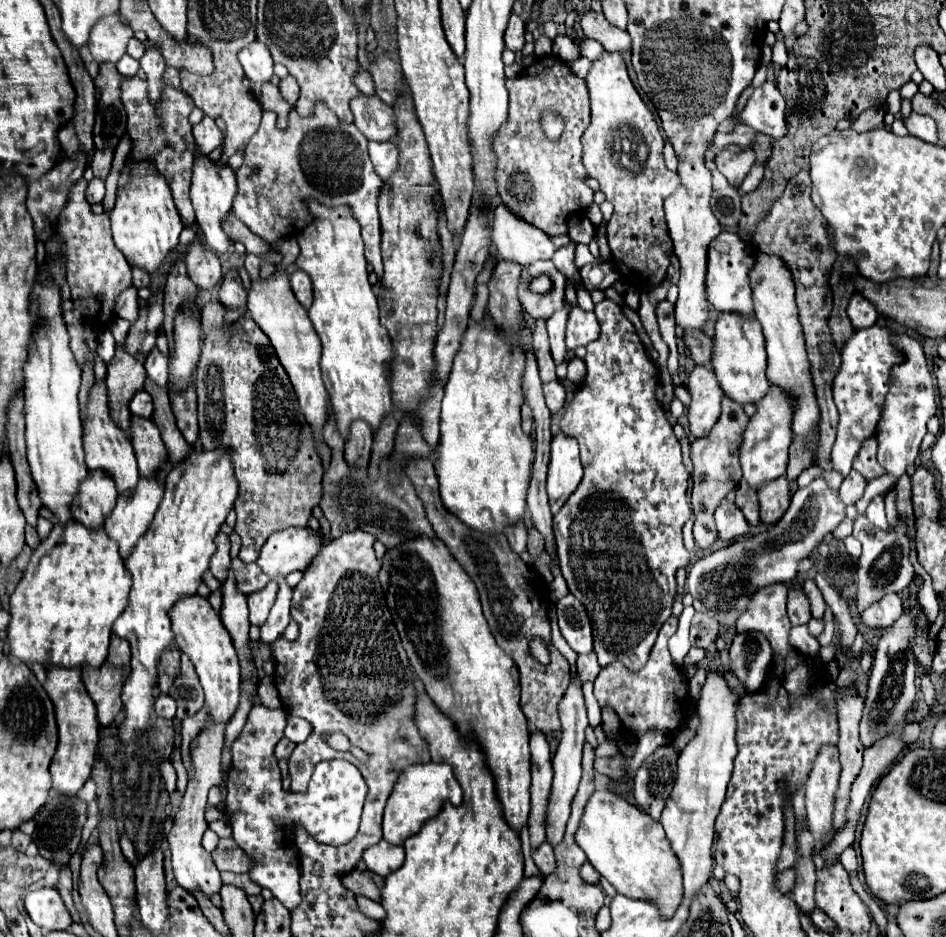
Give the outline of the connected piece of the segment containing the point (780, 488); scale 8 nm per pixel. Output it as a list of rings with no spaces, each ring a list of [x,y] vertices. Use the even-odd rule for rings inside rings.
[[[776,478],[758,488],[758,504],[760,504],[760,520],[764,524],[778,522],[790,504],[790,486],[788,480]]]

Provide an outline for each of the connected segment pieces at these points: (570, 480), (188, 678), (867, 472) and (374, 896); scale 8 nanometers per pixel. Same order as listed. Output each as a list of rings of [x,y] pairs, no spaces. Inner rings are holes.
[[[558,432],[552,440],[552,456],[548,468],[548,498],[550,508],[556,514],[568,496],[578,488],[582,480],[582,464],[578,456],[578,444],[572,436],[564,436]]]
[[[182,656],[180,674],[176,676],[168,694],[178,702],[176,718],[180,720],[184,720],[186,716],[194,716],[204,706],[204,692],[188,656]]]
[[[873,435],[868,440],[864,440],[864,446],[856,454],[854,470],[860,472],[866,480],[872,480],[872,478],[878,478],[878,476],[884,476],[886,474],[884,468],[878,464],[877,448],[876,436]]]
[[[354,870],[352,874],[344,876],[344,886],[350,888],[358,896],[368,896],[370,900],[380,902],[378,880],[380,880],[380,886],[384,888],[384,878],[382,876],[376,876],[374,872],[358,872],[358,870]]]

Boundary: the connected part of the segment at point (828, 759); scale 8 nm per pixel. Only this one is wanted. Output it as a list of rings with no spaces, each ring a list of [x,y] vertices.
[[[836,746],[820,748],[812,772],[806,780],[806,814],[808,830],[816,838],[816,848],[822,848],[822,838],[828,836],[832,828],[834,796],[840,778],[840,762]]]

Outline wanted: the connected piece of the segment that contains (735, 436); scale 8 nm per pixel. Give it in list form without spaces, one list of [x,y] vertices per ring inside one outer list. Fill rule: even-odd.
[[[728,396],[722,398],[722,414],[718,422],[714,424],[712,432],[704,438],[698,438],[692,442],[692,512],[694,512],[694,538],[700,548],[710,548],[712,542],[718,538],[716,526],[714,526],[714,510],[724,500],[724,496],[738,486],[742,478],[740,462],[738,462],[738,450],[742,442],[742,432],[748,424],[748,416],[744,414],[742,406],[734,400],[728,400]]]

